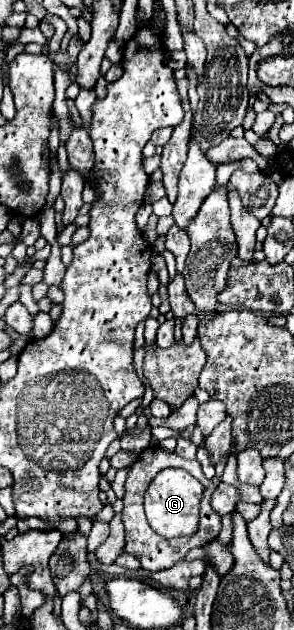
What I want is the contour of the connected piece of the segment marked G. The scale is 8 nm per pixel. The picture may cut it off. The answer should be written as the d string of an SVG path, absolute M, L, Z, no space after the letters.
M167 468L159 472L145 492L145 514L149 524L161 536L191 536L199 524L199 502L203 498L203 484L187 470Z

